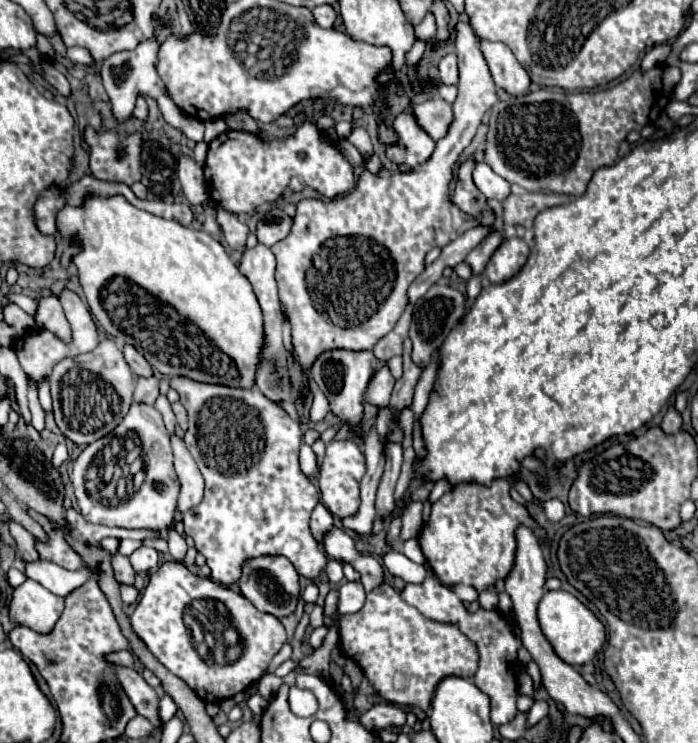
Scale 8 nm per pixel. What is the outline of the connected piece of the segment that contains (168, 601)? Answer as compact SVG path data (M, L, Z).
M161 564L149 576L131 626L167 670L185 680L201 700L217 704L251 688L287 640L279 618L259 612L237 590L195 576L185 564Z

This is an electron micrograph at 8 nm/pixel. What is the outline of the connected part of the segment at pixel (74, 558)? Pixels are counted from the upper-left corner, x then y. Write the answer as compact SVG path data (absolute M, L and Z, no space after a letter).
M55 528L49 532L49 542L37 542L37 552L41 560L55 562L67 570L77 570L83 566L83 560L79 554L65 542L65 532L61 528Z

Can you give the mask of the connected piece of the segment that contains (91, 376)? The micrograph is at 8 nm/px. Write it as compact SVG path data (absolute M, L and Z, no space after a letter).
M105 338L95 350L73 358L63 358L55 364L49 382L55 422L63 436L75 444L91 444L113 432L113 428L125 418L133 398L135 376L117 344Z

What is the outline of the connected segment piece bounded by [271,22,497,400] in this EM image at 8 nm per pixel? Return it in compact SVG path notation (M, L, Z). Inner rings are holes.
M469 22L455 24L455 50L459 58L459 94L453 102L453 122L447 136L435 144L431 158L411 170L387 170L385 166L381 166L377 174L363 170L355 188L333 200L303 198L297 204L291 234L271 248L277 258L279 300L293 328L293 352L287 356L287 374L301 400L309 394L309 372L321 354L329 350L373 350L373 346L393 330L409 302L407 288L425 268L425 254L435 246L443 248L451 242L455 230L451 226L453 204L447 190L453 180L453 166L473 140L483 114L497 102L497 86L479 50L479 38Z

